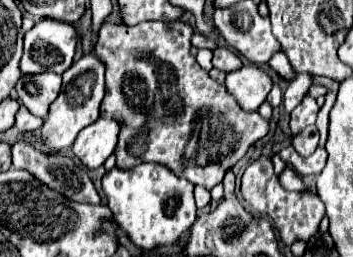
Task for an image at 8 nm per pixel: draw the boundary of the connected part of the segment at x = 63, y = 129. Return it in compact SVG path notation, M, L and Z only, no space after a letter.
M87 53L75 61L63 77L63 87L59 97L49 105L47 119L41 127L41 141L53 153L67 153L81 129L99 119L99 105L105 93L105 75L103 65L95 59L95 53Z

